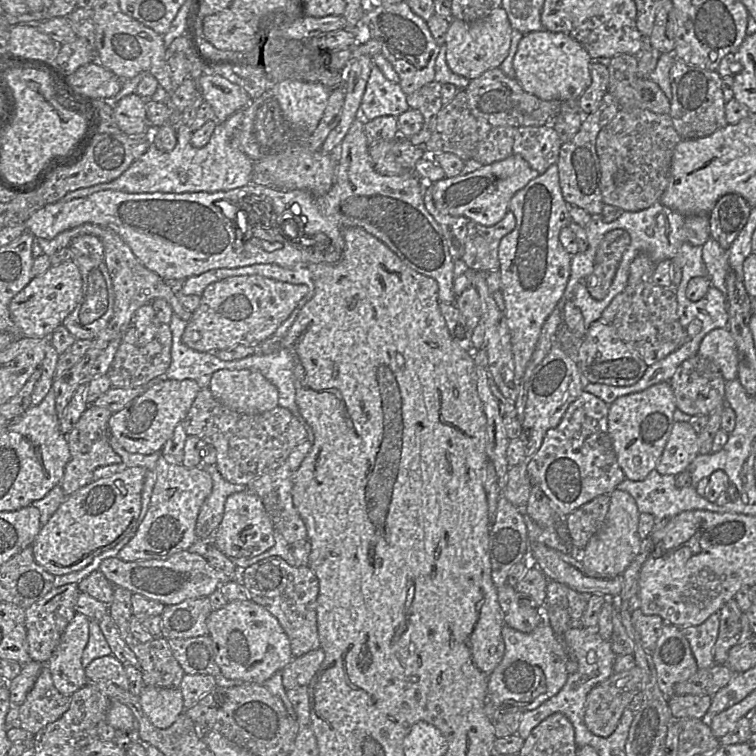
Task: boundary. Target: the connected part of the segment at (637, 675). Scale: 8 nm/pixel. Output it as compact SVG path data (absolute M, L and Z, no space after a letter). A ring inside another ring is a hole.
M636 665L630 670L613 673L588 694L585 723L602 737L611 735L634 697L643 689L643 673Z

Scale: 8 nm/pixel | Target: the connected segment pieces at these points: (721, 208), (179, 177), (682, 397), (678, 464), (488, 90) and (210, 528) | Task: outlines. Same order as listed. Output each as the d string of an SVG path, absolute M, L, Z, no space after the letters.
M723 195L709 214L710 236L723 249L730 248L746 225L751 209L751 205L741 195Z
M244 107L241 110L236 111L234 114L232 114L225 121L218 122L216 128L213 131L213 134L212 134L209 142L207 143L207 145L205 145L202 148L195 148L194 146L192 146L191 141L190 141L192 131L190 130L190 128L188 126L185 126L185 125L179 125L178 126L177 131L176 131L176 133L177 133L177 144L176 144L175 148L170 152L162 152L159 149L157 149L156 146L152 143L152 138L151 138L151 144L150 144L148 150L140 158L138 158L120 177L118 177L117 179L115 179L115 180L113 180L111 182L97 184L97 185L94 185L94 186L91 186L91 187L88 187L88 188L82 188L82 189L78 189L78 190L69 192L60 201L67 202L67 201L70 201L70 200L73 200L73 199L84 198L84 197L87 197L87 196L93 194L93 193L103 191L103 190L115 190L115 191L120 191L120 192L125 192L125 193L156 193L156 192L160 192L160 193L181 194L181 193L187 193L187 192L214 193L214 192L219 192L219 191L229 191L229 190L233 190L233 189L236 189L236 188L246 186L246 185L252 183L251 181L252 181L253 162L242 151L241 148L233 147L233 134L235 132L235 129L242 123L245 109L246 109L246 107Z
M695 355L676 369L669 381L677 409L690 416L709 416L715 408L724 403L726 381L719 367L709 359Z
M674 422L655 469L662 475L684 472L699 455L697 440L698 434L689 422Z
M499 67L489 69L479 77L470 80L465 92L471 113L475 117L488 121L491 127L519 128L552 124L553 119L559 113L559 104L562 102L544 101L525 92L515 78L506 76Z
M204 465L202 468L211 476L213 487L210 495L201 506L196 521L195 533L198 540L211 540L219 526L227 498L238 492L245 491L246 485L233 484L223 478L216 465Z

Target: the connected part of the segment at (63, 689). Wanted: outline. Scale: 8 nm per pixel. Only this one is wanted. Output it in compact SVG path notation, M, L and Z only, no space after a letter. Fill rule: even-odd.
M76 613L45 663L56 689L65 696L72 696L88 681L81 661L89 639L89 621L87 616Z

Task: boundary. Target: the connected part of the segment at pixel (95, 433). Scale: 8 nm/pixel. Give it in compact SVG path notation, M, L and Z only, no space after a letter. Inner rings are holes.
M89 405L75 427L66 435L70 460L66 464L60 483L66 496L92 481L96 481L93 479L93 473L97 468L121 463L122 458L110 445L108 422L111 416L112 413L108 409Z

